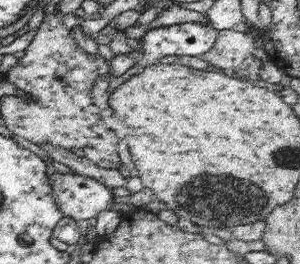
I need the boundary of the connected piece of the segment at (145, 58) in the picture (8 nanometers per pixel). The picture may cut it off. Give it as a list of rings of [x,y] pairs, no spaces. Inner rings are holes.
[[[180,23],[165,27],[156,27],[142,37],[141,50],[133,50],[130,53],[119,54],[109,61],[110,76],[119,76],[131,69],[133,65],[155,65],[162,57],[167,55],[189,55],[197,57],[206,54],[216,42],[218,30],[205,23]]]

